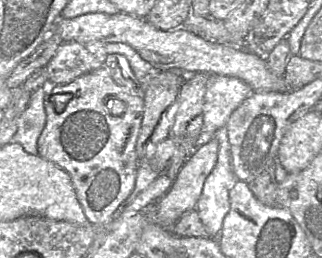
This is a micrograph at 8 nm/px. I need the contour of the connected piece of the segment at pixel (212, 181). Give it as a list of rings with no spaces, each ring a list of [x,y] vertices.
[[[227,126],[218,129],[213,138],[219,143],[217,162],[205,180],[196,210],[208,236],[219,240],[224,218],[230,210],[229,193],[238,179],[231,164]]]

